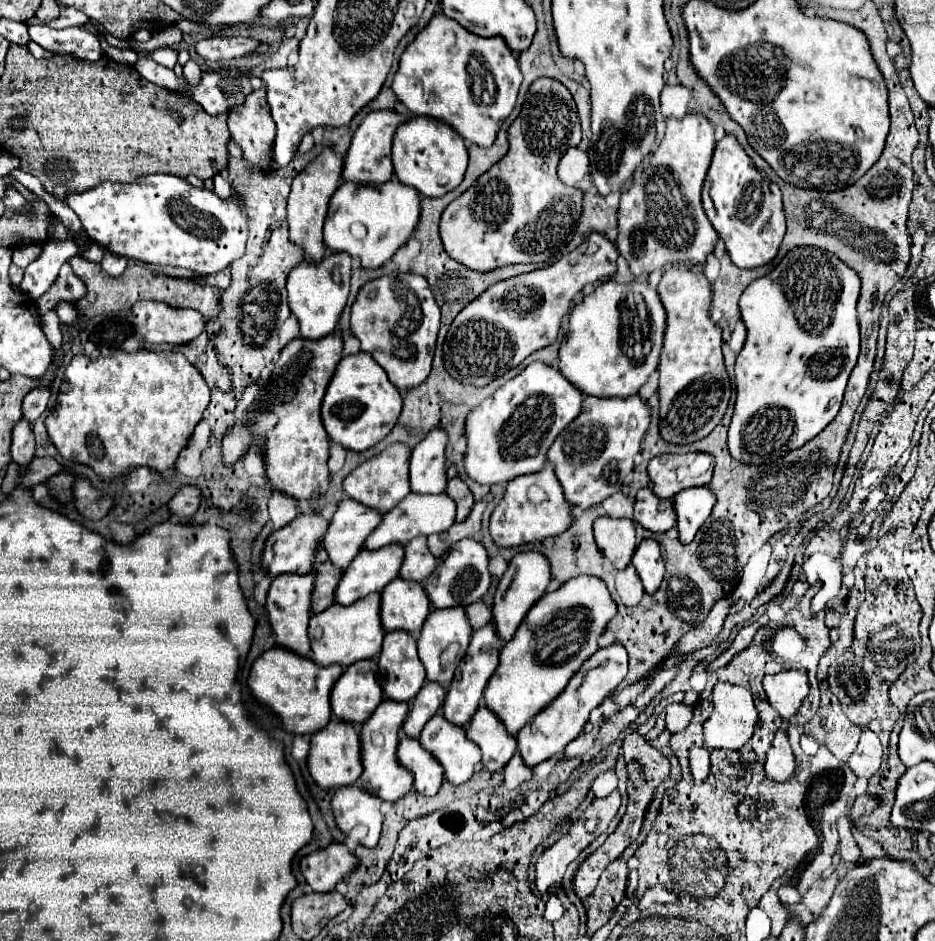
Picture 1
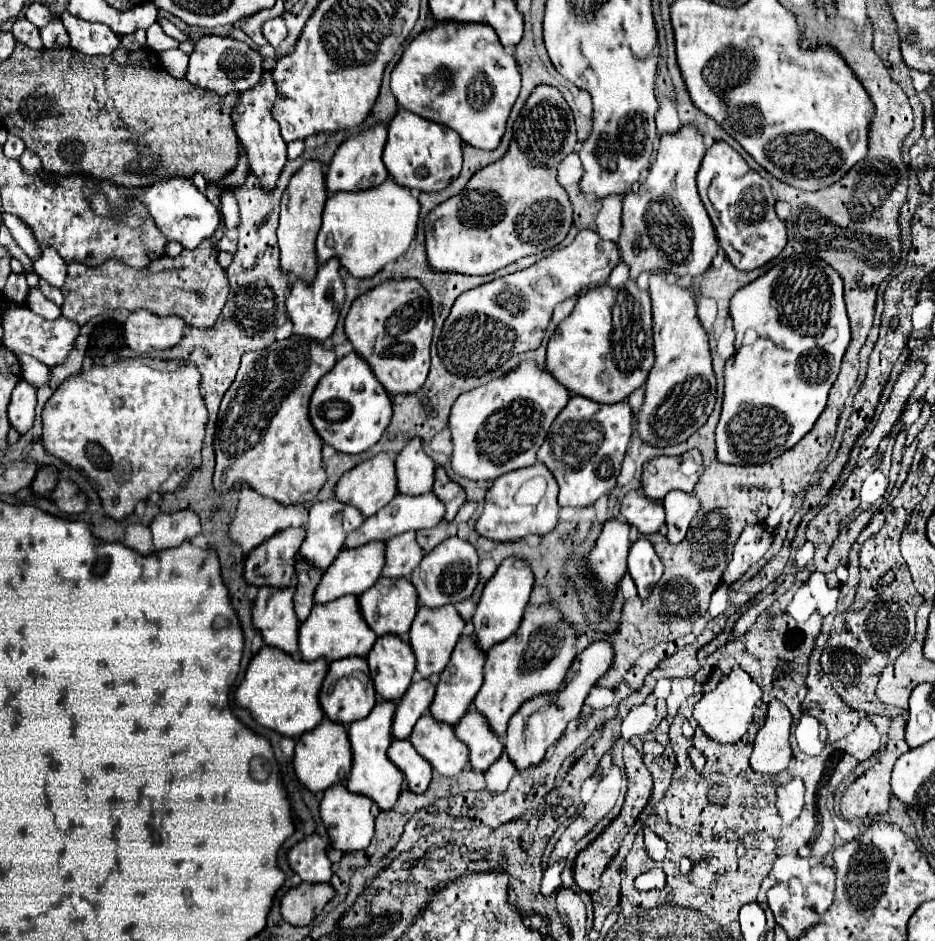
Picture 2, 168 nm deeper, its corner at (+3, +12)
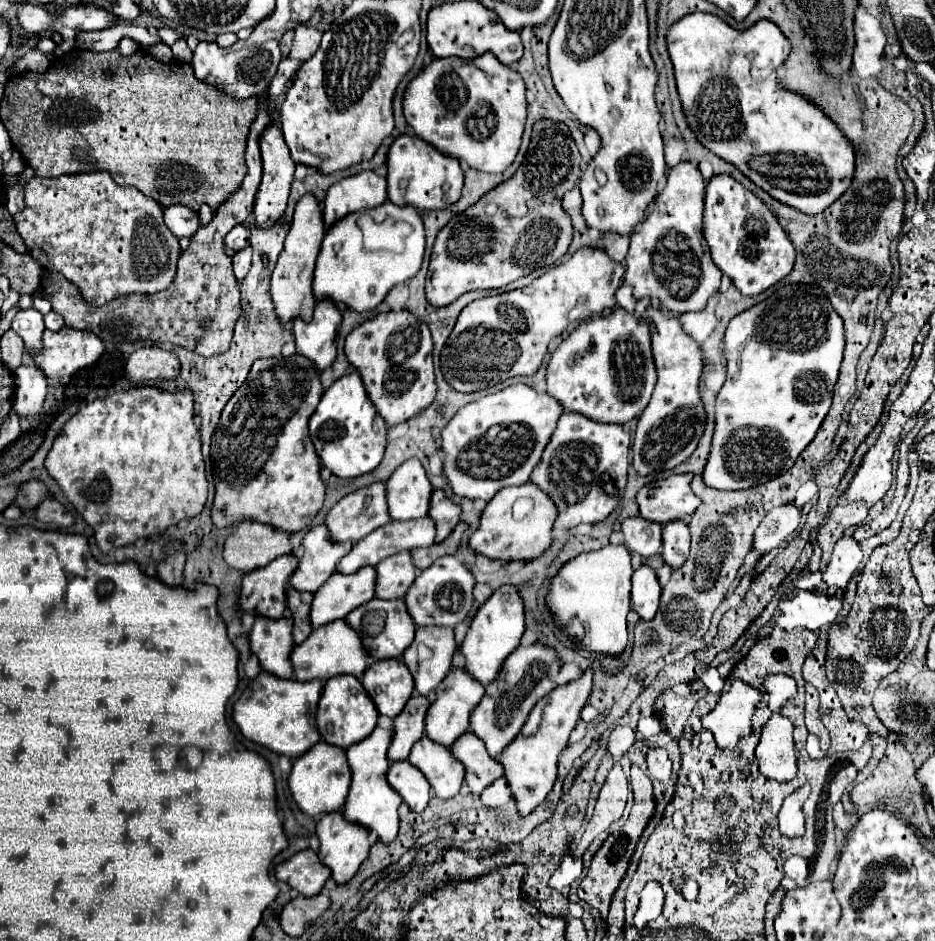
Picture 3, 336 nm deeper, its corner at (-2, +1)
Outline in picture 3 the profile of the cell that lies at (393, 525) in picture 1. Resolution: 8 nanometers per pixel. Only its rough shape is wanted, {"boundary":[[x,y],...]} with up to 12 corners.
{"boundary":[[432,519],[388,521],[354,543],[340,573],[434,545]]}

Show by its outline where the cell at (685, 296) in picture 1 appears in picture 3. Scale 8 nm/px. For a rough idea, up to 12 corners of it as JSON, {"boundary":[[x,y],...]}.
{"boundary":[[650,305],[658,381],[632,465],[674,469],[706,427],[700,345]]}

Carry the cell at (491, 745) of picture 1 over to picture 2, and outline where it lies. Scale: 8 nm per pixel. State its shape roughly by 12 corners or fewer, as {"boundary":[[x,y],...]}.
{"boundary":[[479,712],[455,724],[455,736],[469,748],[473,770],[485,772],[503,742]]}

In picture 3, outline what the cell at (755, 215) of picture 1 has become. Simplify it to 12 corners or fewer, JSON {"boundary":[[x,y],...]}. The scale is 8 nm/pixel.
{"boundary":[[732,175],[706,185],[704,237],[742,295],[792,271],[778,217]]}

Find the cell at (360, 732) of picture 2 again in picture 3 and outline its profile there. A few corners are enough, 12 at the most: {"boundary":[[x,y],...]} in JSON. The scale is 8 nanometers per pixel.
{"boundary":[[392,729],[348,747],[344,817],[390,843],[400,795],[386,781]]}

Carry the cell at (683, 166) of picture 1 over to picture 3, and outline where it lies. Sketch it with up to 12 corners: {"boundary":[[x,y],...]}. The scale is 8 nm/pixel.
{"boundary":[[670,167],[630,235],[624,281],[682,315],[722,271],[702,233],[700,169]]}

